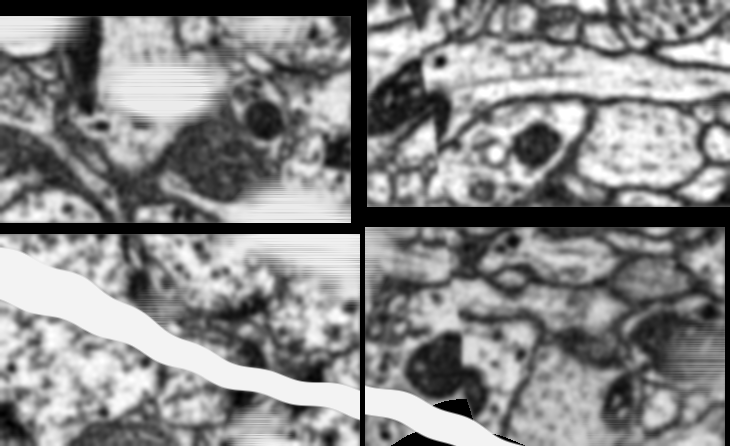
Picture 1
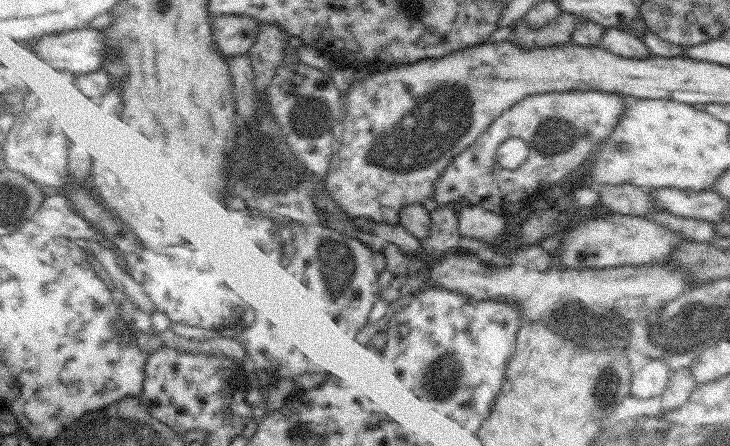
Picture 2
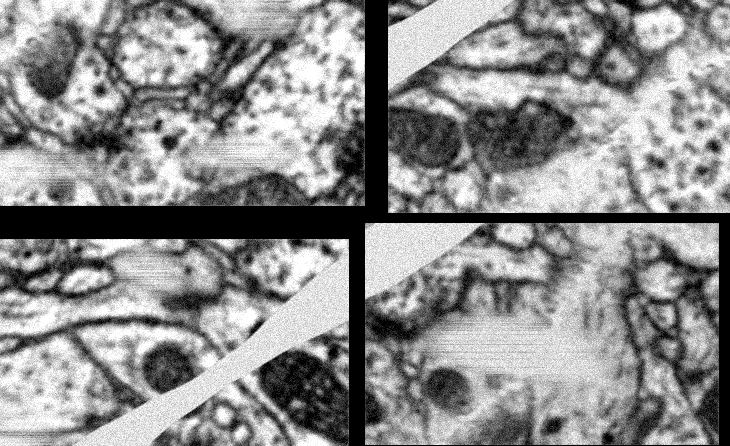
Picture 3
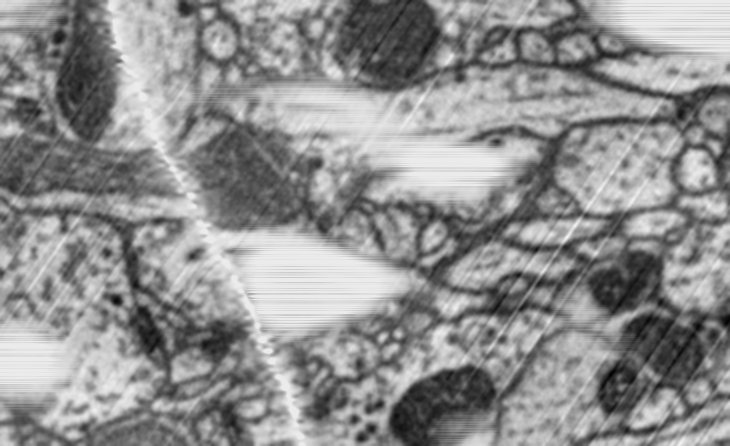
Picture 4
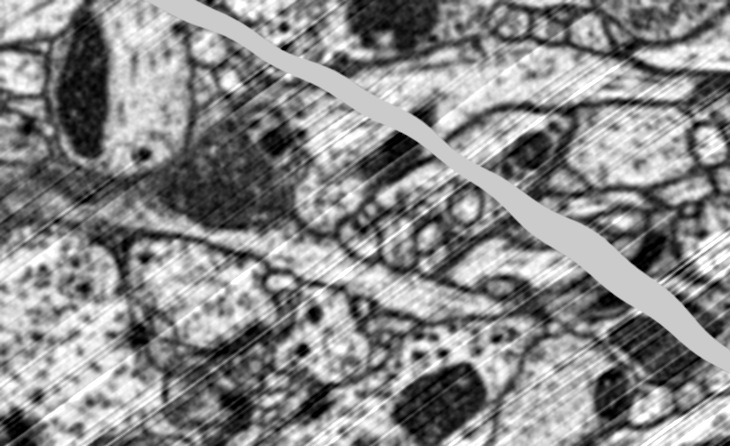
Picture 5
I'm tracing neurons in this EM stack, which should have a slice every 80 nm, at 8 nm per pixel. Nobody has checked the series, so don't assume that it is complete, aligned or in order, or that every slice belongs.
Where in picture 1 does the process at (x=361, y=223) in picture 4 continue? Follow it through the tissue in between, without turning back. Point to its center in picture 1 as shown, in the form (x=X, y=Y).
(x=374, y=185)

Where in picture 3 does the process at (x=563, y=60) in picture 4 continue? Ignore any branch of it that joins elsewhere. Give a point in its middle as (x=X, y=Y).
(x=79, y=280)

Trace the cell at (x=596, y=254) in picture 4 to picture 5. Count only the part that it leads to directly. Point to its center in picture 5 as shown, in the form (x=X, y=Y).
(x=627, y=222)

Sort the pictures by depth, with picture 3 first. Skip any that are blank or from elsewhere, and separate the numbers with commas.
3, 2, 1, 5, 4

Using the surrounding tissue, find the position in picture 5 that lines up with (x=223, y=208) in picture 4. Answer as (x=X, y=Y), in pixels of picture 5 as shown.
(x=216, y=209)

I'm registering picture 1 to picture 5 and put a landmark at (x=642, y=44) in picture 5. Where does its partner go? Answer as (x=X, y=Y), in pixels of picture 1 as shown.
(x=648, y=43)

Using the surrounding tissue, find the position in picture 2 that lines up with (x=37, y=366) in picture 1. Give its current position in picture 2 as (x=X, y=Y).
(x=31, y=359)

